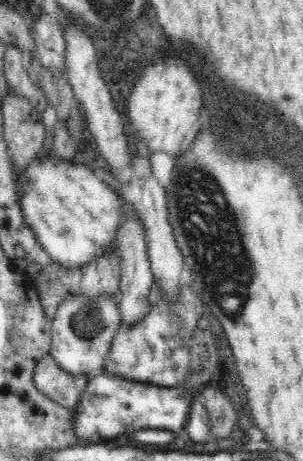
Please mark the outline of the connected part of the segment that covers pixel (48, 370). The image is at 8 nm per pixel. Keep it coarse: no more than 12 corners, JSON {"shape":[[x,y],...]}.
{"shape":[[50,353],[39,359],[40,391],[76,410],[92,374],[64,369]]}

